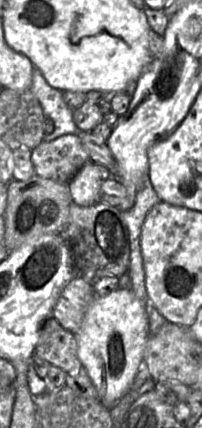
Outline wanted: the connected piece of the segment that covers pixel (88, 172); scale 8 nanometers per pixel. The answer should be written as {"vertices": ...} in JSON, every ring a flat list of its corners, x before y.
{"vertices":[[89,160,69,181,72,201,80,206,90,206,100,201,102,177,95,162]]}

